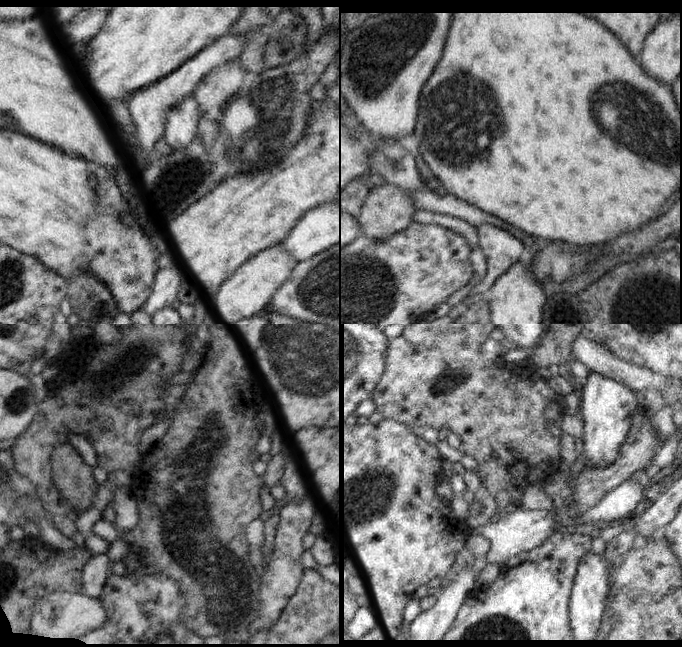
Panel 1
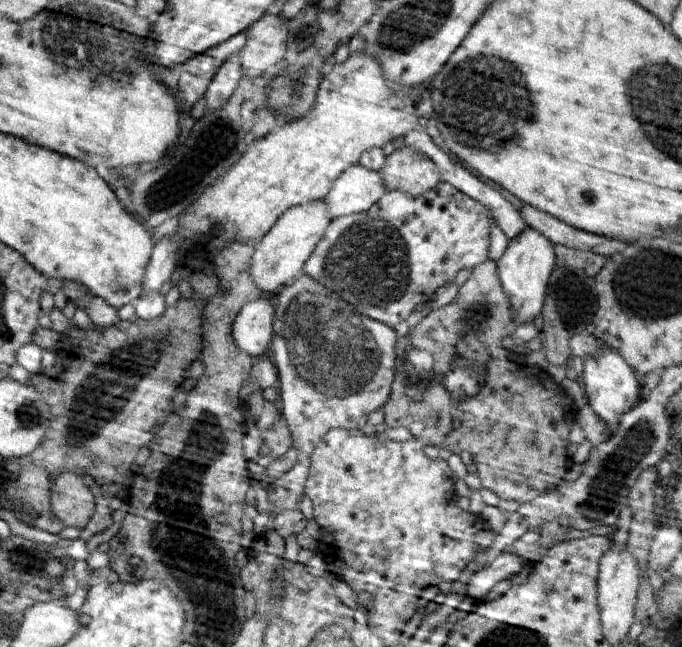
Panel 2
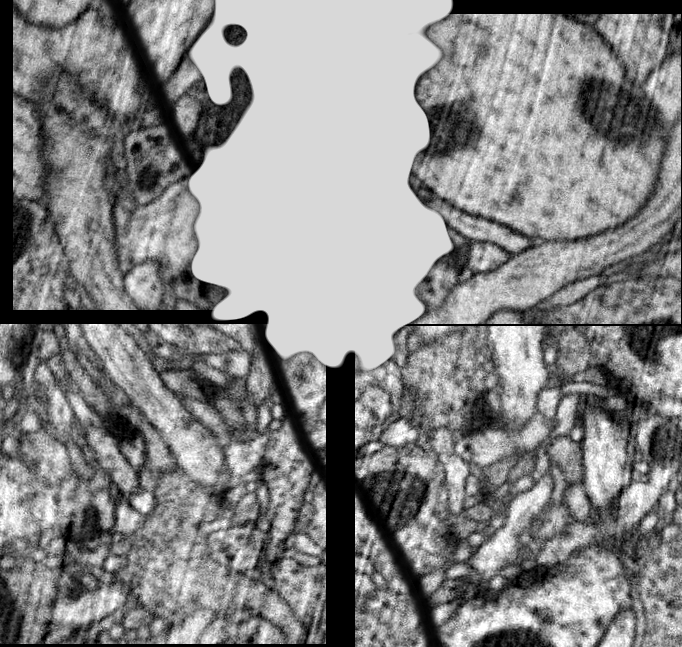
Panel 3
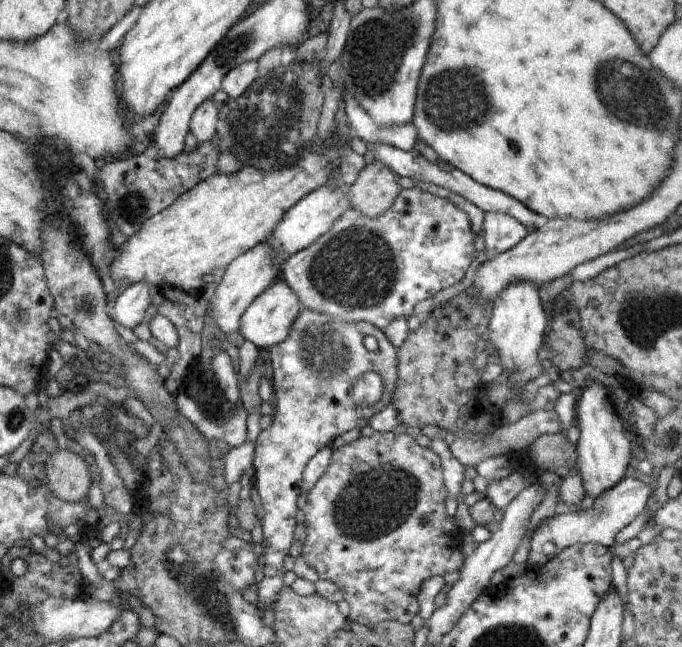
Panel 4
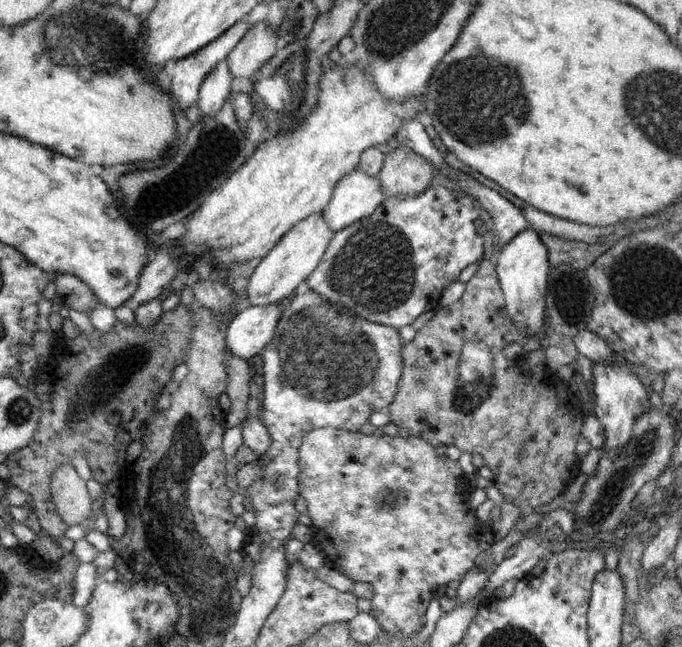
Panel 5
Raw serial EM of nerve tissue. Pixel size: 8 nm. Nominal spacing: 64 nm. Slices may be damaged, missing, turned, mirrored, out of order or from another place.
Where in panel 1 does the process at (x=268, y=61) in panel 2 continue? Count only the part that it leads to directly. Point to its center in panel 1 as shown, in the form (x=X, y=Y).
(x=224, y=83)

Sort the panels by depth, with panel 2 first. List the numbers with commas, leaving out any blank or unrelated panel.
2, 5, 1, 4, 3

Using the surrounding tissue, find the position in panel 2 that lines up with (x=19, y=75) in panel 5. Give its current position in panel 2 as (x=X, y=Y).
(x=24, y=75)

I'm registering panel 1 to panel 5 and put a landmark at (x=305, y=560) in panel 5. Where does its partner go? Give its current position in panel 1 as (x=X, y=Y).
(x=319, y=555)

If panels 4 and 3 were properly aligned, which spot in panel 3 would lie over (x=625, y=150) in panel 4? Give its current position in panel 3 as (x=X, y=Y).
(x=619, y=176)

